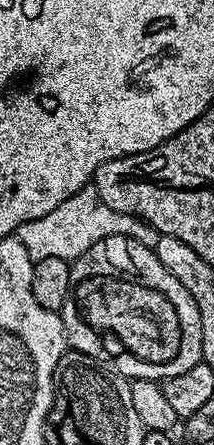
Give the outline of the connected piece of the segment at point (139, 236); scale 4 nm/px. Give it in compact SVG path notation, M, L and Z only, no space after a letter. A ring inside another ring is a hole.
M87 186L60 202L60 206L52 210L52 214L44 214L44 218L21 224L16 239L24 246L24 250L28 250L33 261L40 258L64 258L73 262L79 260L92 246L96 246L96 242L106 236L130 236L136 242L154 249L159 235L151 224L128 214L120 214L102 204L98 200L97 191L92 186Z

